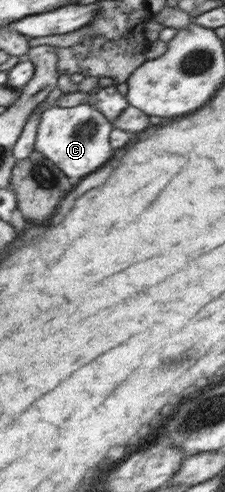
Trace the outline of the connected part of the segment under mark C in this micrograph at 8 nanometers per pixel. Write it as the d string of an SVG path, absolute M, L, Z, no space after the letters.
M89 104L52 106L39 116L33 148L50 159L72 183L77 184L83 176L91 174L111 158L113 150L109 145L109 133L112 128L111 122Z

